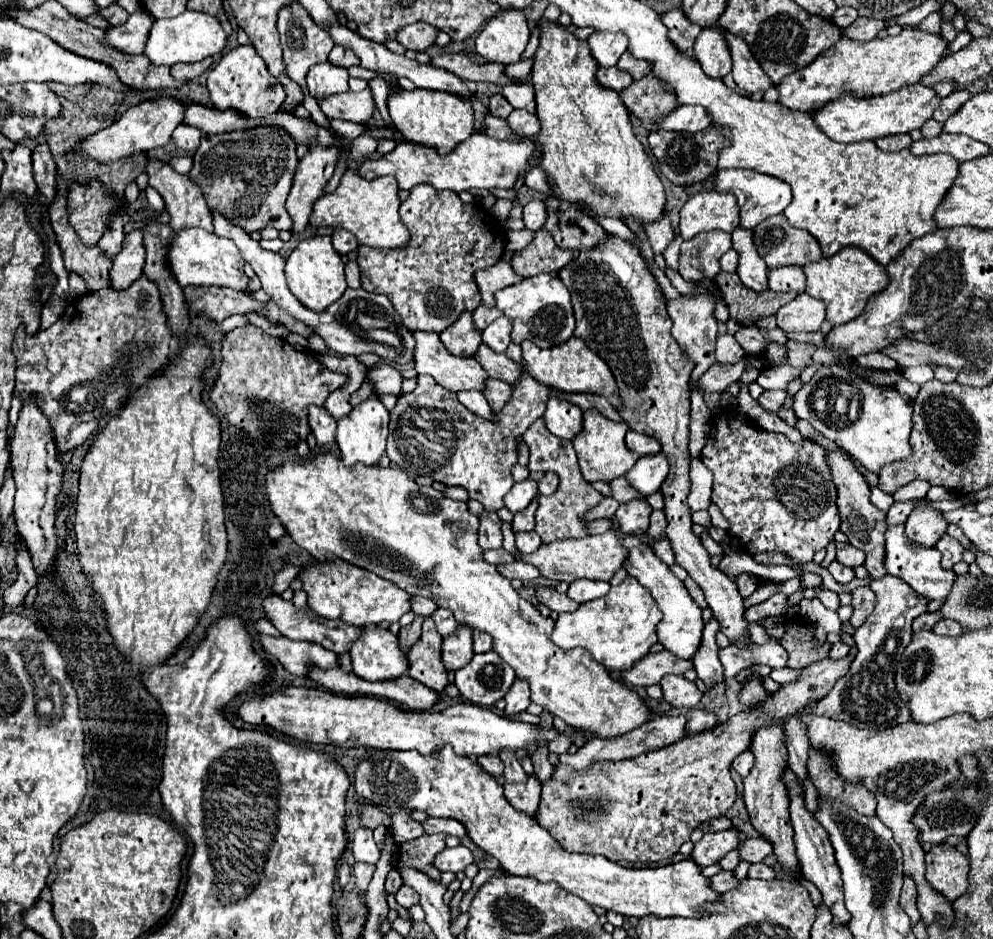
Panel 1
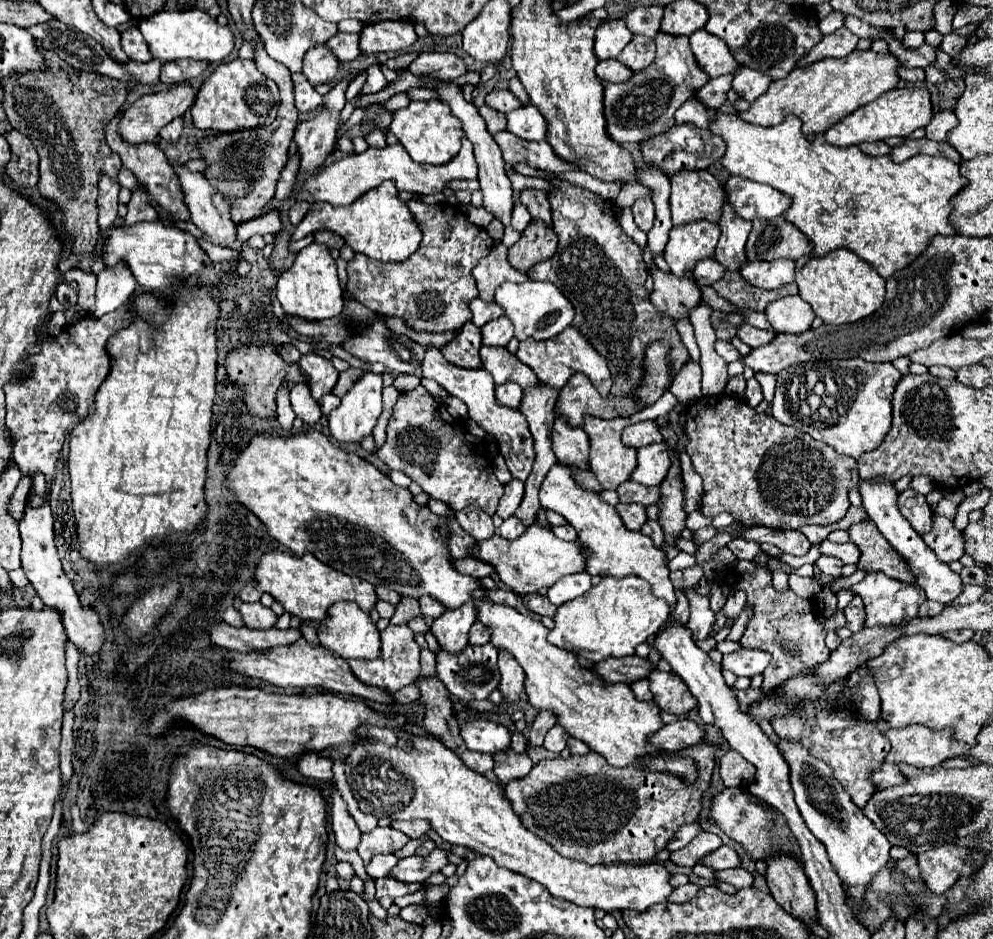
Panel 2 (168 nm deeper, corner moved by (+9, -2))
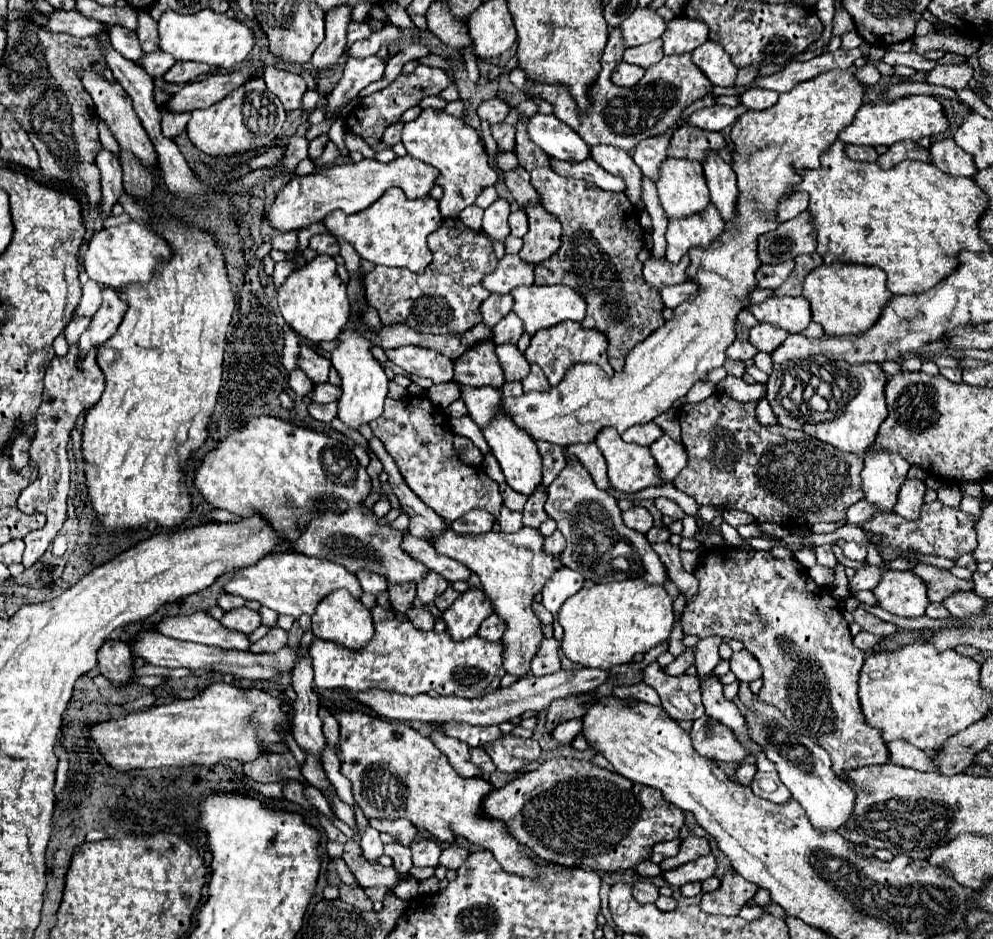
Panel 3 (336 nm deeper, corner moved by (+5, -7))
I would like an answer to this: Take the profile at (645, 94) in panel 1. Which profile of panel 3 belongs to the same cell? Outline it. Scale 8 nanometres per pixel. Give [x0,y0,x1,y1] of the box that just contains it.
[530,28,712,152]

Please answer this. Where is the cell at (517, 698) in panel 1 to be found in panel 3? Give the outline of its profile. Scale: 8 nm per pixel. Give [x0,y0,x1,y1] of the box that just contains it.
[432,526,564,678]

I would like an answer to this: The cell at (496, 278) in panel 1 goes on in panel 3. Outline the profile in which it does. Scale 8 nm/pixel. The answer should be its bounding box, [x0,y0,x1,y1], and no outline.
[482,254,534,294]

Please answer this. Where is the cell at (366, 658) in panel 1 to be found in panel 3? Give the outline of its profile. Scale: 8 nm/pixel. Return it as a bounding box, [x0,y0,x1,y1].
[312,590,374,650]

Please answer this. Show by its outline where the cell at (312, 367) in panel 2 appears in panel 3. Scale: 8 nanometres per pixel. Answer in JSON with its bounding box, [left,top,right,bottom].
[298,344,330,384]

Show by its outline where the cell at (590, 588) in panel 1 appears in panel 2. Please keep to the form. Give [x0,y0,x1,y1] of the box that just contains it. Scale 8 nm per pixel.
[548,573,592,605]

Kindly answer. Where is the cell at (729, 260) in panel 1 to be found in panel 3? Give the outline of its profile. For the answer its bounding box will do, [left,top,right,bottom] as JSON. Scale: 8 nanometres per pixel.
[660,282,700,308]

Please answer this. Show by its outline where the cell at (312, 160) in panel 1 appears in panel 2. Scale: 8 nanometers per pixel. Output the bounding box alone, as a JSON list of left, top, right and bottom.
[294,73,356,171]

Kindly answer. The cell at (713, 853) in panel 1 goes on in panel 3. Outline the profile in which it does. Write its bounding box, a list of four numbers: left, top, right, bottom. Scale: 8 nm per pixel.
[660,836,710,872]

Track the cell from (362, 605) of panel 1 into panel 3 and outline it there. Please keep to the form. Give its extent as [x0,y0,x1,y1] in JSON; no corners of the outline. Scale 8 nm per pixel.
[224,552,364,620]

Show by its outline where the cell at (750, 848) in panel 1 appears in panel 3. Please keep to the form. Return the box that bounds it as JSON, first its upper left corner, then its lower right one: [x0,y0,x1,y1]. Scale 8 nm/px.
[664,854,718,886]

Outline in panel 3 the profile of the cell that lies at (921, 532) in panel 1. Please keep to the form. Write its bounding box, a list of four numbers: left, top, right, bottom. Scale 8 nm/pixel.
[894,478,926,520]

